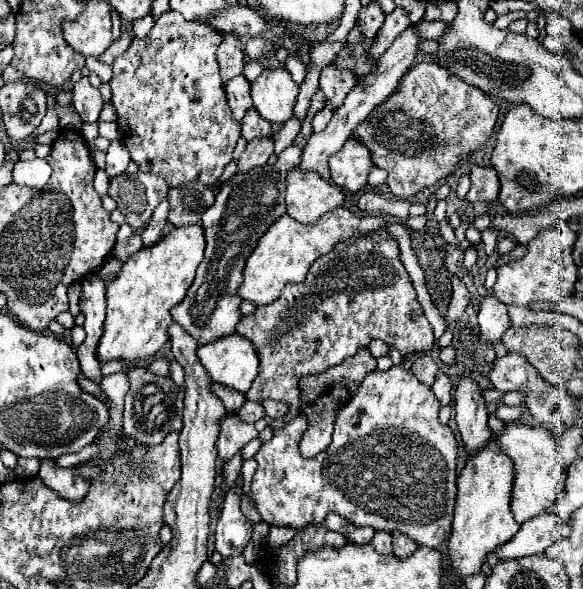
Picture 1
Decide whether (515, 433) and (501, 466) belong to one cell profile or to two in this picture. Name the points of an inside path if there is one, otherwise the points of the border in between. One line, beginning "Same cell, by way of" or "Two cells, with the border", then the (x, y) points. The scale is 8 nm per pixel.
Two cells, with the border (494, 437), (501, 451), (504, 451), (505, 455), (512, 459), (513, 467), (515, 468), (512, 499), (509, 507), (516, 522), (520, 524)

